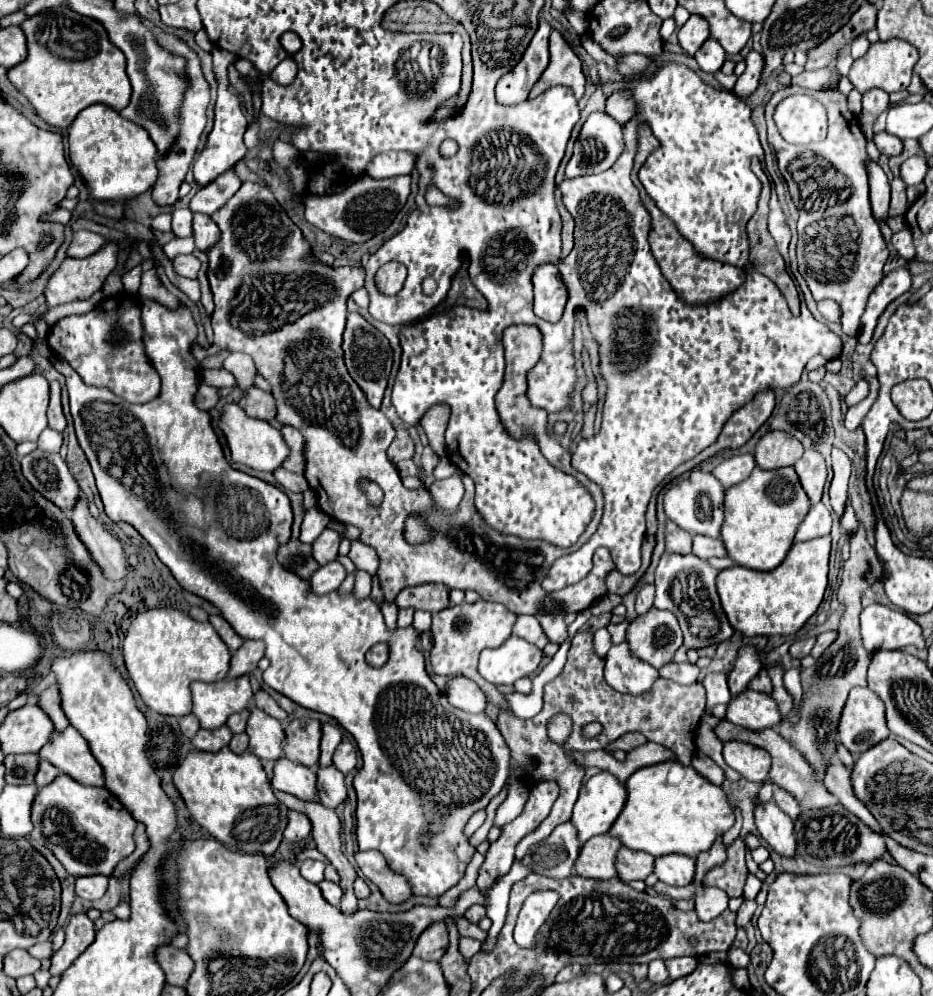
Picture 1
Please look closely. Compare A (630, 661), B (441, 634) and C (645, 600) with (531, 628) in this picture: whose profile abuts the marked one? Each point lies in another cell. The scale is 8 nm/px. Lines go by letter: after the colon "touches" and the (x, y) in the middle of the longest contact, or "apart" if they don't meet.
A: apart
B: touches (513, 625)
C: apart

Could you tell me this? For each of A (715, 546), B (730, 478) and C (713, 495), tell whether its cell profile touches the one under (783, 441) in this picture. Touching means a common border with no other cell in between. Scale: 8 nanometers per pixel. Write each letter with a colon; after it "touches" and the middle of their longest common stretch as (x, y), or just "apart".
A: apart
B: touches (754, 460)
C: apart

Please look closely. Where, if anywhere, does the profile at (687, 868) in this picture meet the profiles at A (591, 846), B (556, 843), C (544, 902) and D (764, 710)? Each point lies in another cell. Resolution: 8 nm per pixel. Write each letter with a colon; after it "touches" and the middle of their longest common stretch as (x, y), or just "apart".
A: apart
B: apart
C: apart
D: apart

